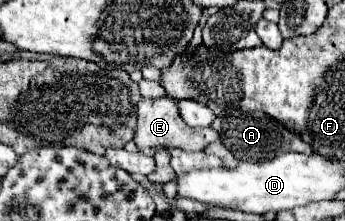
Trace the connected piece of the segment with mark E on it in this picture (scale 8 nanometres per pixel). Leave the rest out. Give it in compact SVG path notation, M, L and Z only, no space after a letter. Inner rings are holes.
M142 98L142 102L138 104L138 130L134 136L136 146L140 148L142 154L146 156L154 156L158 150L162 148L180 148L186 152L200 152L204 150L208 144L216 142L220 136L214 128L190 128L184 124L184 120L178 114L178 106L176 100L172 98L158 98L158 100L150 100L150 98Z

